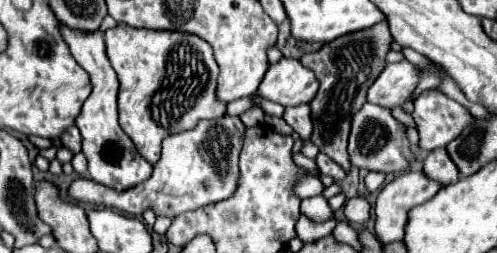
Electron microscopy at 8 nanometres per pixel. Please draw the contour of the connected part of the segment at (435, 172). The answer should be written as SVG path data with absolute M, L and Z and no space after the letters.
M445 147L433 149L427 155L423 171L427 171L427 177L439 179L443 185L449 185L449 183L459 181L459 171L457 171L457 167L455 167L455 163L449 157L449 153L447 153Z

